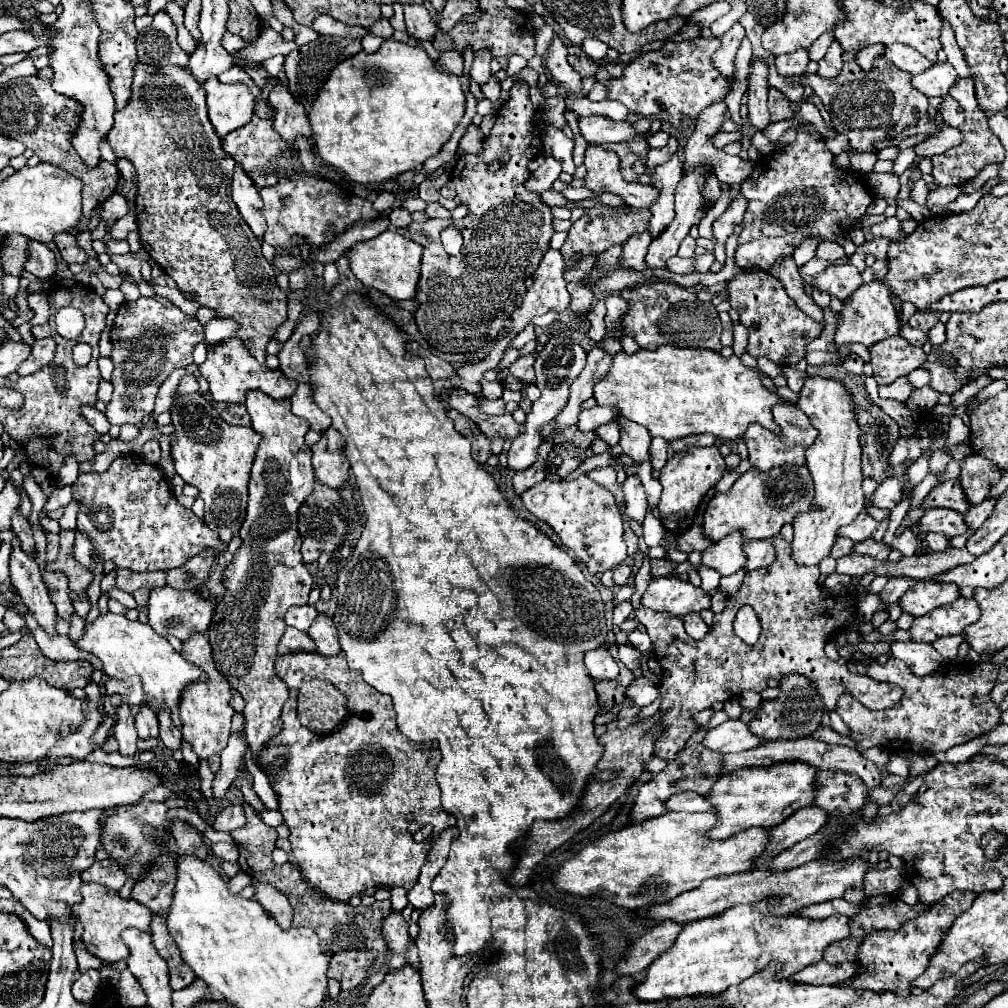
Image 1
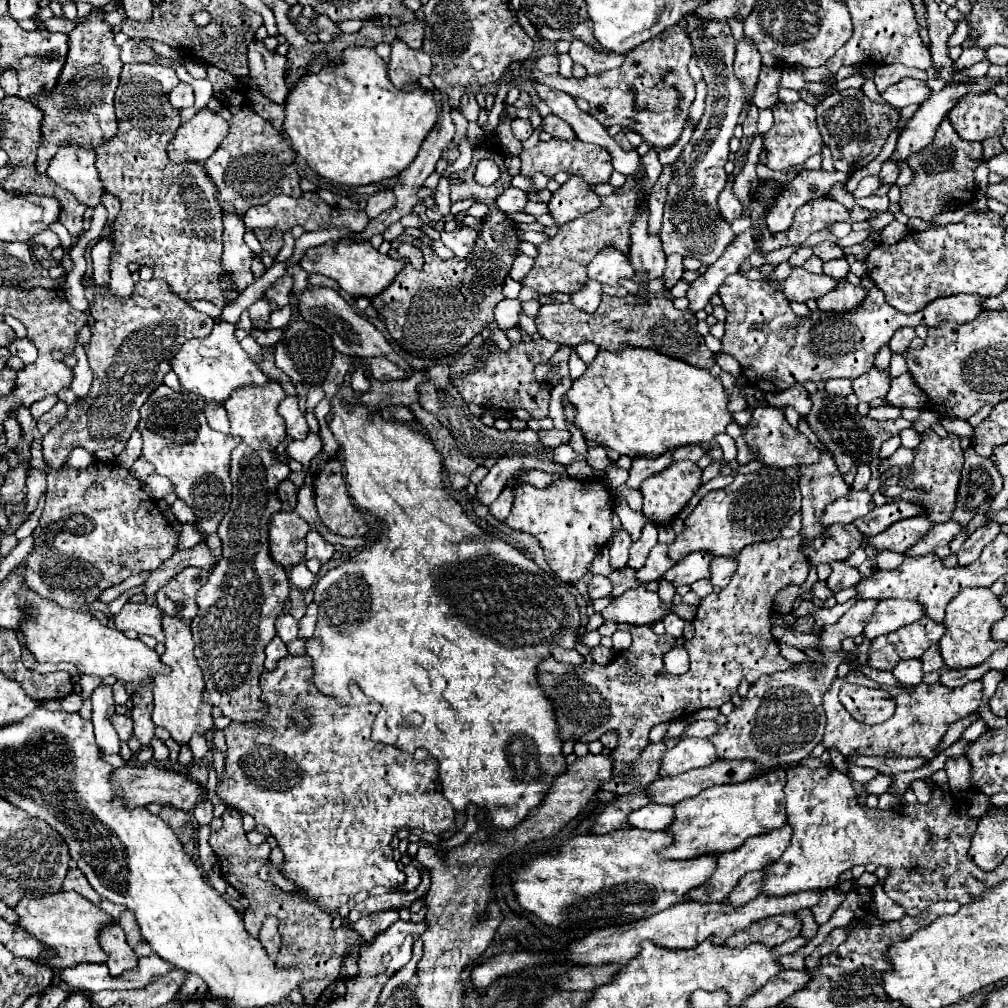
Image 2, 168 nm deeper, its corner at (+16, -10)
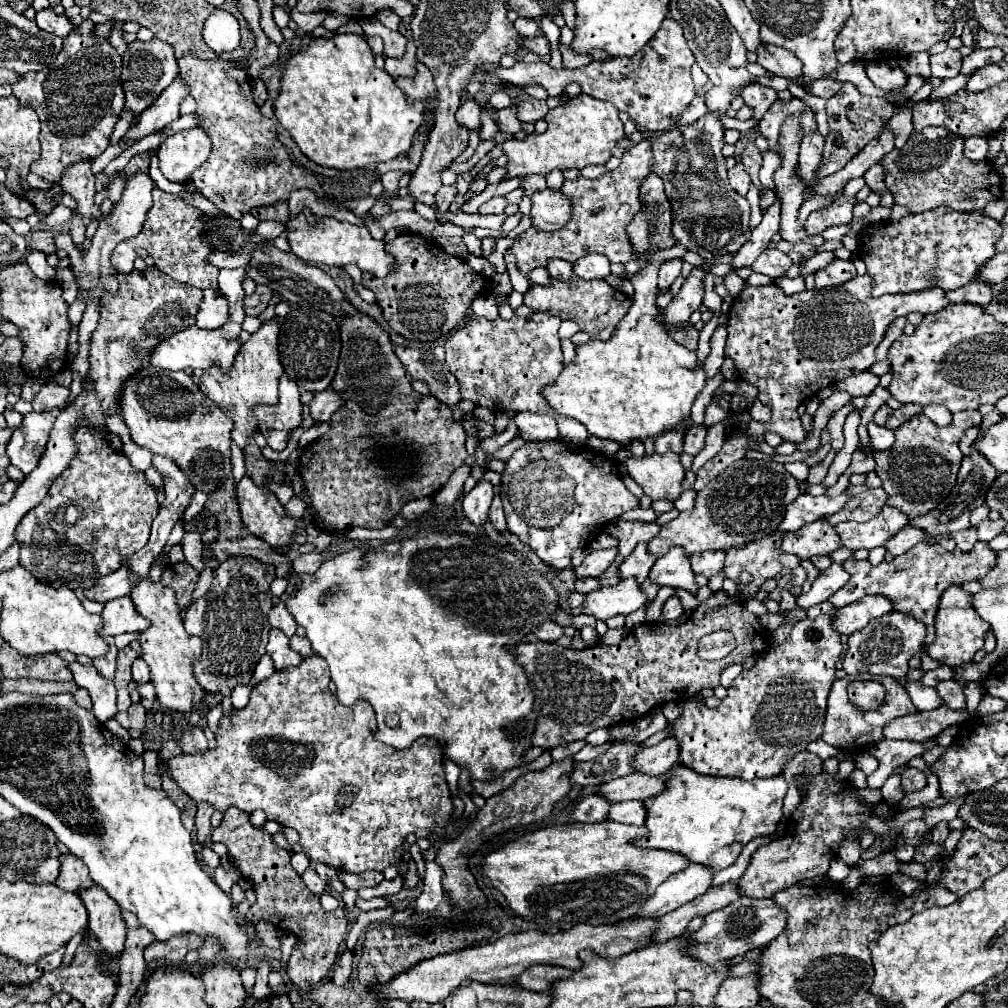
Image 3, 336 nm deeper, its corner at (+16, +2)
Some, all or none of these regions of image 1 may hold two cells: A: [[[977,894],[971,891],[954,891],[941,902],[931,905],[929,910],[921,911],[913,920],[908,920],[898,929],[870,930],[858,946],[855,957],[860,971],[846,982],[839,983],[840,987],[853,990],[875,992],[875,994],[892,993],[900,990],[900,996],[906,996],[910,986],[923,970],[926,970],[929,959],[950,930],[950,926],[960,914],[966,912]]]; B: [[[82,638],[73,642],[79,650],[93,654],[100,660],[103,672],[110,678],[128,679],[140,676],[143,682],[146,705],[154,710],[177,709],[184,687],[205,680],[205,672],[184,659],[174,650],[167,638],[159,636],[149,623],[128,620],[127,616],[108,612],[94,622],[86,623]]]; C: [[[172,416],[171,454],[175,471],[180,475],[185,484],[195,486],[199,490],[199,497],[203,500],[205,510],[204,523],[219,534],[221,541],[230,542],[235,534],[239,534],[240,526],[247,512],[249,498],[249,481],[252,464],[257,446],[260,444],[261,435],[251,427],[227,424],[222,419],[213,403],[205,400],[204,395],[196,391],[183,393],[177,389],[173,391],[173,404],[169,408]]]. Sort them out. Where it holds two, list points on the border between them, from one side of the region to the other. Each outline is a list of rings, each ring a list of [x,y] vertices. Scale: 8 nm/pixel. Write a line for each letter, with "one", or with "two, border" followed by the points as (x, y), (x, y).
A: one
B: one
C: one

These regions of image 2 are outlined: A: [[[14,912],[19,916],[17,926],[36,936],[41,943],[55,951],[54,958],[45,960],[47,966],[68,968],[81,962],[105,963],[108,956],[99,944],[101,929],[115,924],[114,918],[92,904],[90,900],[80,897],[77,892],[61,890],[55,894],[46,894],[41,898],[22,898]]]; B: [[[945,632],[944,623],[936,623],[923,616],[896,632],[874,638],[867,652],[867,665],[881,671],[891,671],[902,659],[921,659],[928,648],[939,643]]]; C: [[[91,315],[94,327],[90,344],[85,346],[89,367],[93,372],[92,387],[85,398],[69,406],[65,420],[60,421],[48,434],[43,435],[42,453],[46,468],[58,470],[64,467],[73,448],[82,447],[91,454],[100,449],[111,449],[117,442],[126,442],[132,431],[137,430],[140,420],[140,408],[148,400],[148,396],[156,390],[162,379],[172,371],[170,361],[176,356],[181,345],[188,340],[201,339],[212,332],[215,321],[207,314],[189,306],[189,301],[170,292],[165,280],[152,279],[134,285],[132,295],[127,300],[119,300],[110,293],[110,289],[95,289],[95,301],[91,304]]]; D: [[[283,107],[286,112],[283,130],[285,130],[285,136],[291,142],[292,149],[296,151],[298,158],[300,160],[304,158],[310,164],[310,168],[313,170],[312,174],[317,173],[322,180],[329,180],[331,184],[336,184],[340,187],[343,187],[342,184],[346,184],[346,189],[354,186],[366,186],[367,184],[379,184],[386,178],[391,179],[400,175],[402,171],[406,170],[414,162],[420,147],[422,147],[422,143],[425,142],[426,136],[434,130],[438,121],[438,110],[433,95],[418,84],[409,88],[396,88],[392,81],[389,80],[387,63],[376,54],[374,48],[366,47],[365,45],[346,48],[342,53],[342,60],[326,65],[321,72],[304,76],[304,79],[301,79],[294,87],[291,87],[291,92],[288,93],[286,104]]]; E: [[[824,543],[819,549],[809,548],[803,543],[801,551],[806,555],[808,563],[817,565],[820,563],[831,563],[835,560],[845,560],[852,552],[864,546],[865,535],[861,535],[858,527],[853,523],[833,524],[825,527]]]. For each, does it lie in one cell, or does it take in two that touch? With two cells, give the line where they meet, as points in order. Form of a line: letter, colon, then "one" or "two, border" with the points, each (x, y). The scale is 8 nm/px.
A: one
B: one
C: one
D: one
E: one

